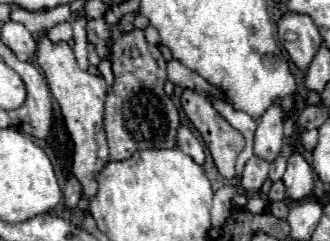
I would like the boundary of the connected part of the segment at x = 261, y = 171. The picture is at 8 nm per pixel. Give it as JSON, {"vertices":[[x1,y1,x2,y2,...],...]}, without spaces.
{"vertices":[[252,156,246,162,246,166,244,166,242,188,246,192,258,192,266,178,268,178,268,162,262,160,262,158,258,158,258,156]]}

